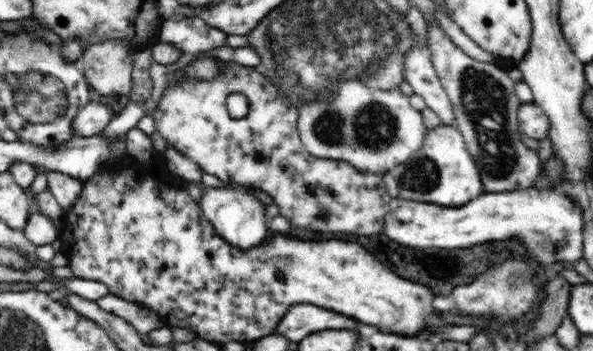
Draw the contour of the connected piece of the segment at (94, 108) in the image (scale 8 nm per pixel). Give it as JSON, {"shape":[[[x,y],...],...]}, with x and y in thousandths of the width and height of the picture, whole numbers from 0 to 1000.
{"shape":[[[174,282],[152,288],[128,325],[121,368],[130,390],[160,387],[169,382],[194,328],[196,316]]]}

